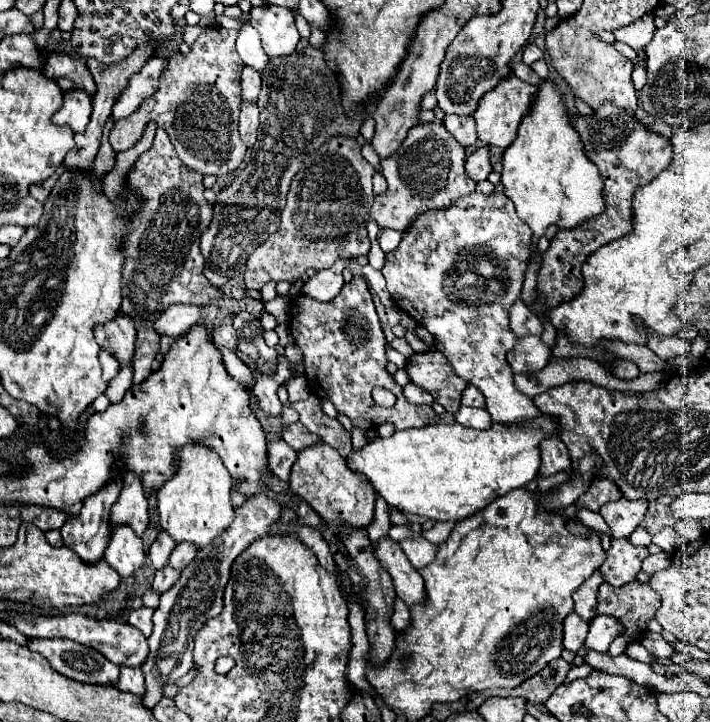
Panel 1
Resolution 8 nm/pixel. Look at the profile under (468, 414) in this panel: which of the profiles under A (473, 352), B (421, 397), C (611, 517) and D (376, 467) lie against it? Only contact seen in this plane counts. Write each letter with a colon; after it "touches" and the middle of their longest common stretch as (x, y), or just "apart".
A: touches (489, 415)
B: apart
C: apart
D: touches (473, 428)

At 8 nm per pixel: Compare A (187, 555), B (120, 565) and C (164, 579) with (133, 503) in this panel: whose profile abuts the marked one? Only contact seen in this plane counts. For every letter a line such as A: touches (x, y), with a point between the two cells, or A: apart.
A: apart
B: touches (130, 528)
C: apart

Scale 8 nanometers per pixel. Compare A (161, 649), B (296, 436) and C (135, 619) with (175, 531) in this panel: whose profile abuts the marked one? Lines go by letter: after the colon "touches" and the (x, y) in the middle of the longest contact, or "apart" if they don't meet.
A: touches (221, 532)
B: apart
C: apart

